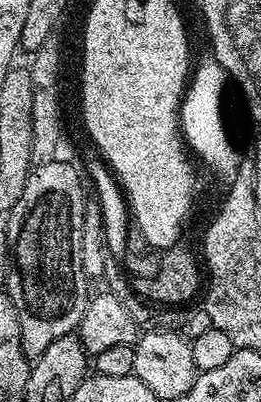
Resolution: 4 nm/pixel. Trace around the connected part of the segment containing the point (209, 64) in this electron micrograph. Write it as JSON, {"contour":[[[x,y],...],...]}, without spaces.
{"contour":[[[206,52],[197,66],[195,63],[180,106],[181,135],[187,147],[198,160],[200,158],[208,166],[222,186],[232,184],[241,161],[240,154],[237,154],[228,138],[222,120],[222,92],[225,82],[228,82],[227,72],[217,62],[215,55]]]}

